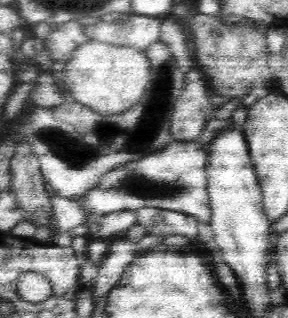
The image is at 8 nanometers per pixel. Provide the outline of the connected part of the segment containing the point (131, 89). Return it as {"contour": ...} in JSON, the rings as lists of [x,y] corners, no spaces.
{"contour":[[[92,39],[76,47],[61,72],[61,84],[73,98],[101,115],[120,114],[138,102],[148,86],[150,59],[145,50]]]}

